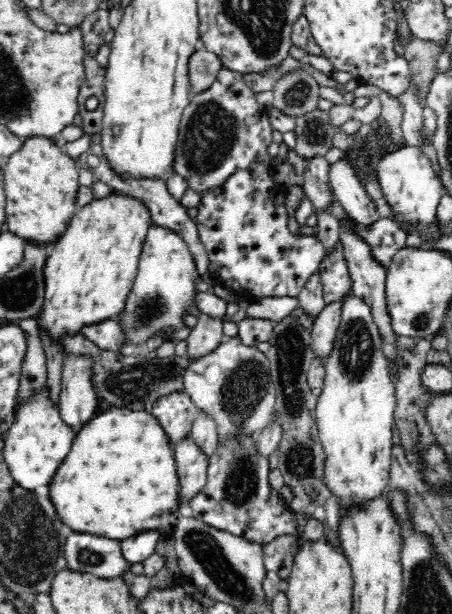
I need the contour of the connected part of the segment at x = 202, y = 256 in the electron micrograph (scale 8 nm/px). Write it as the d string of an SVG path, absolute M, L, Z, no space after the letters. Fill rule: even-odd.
M98 134L91 135L89 149L87 149L87 151L83 152L78 158L75 159L79 167L90 170L96 180L106 183L106 185L114 191L117 191L125 196L129 196L129 198L140 201L145 206L145 209L147 209L147 211L149 212L153 224L165 226L167 229L170 229L171 231L179 234L186 241L195 264L194 268L197 275L200 277L207 275L210 267L208 253L204 248L203 242L200 240L200 235L198 234L195 220L189 217L187 208L183 207L180 202L178 202L169 194L165 181L123 180L120 179L119 176L116 176L112 172L112 169L109 167L108 161L106 160L105 154L103 153L98 137ZM89 157L97 157L97 159L99 159L97 167L93 168L89 166L89 164L87 164L87 159L89 159Z

